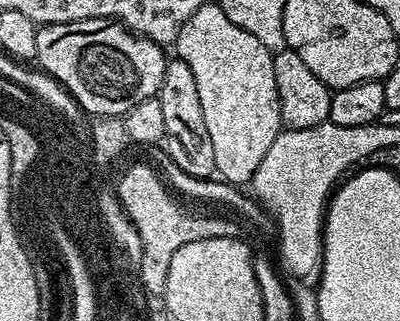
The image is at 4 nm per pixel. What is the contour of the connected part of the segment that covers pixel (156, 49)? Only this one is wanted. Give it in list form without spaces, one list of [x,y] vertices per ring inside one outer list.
[[[113,19],[48,23],[36,33],[36,63],[68,90],[87,116],[124,117],[140,101],[155,98],[168,62],[163,44],[153,43]]]

